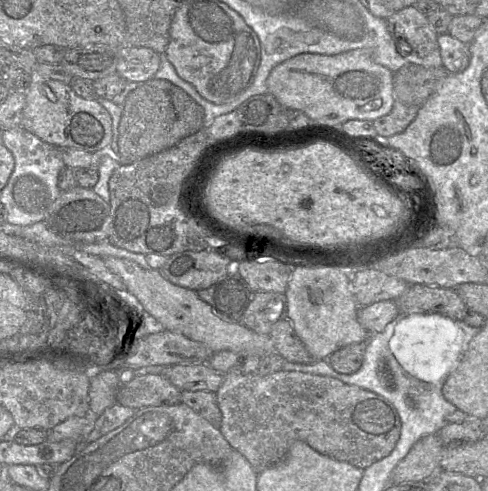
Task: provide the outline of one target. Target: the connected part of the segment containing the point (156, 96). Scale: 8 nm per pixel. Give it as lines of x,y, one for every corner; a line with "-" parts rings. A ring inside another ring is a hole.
150,79
132,90
122,104
118,125
117,156
120,165
129,165
176,145
183,138
202,129
203,109
182,89
165,79

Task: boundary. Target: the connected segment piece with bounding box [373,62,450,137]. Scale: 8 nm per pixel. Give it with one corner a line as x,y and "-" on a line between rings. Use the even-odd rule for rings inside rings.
406,63
393,75
394,104
391,111
373,121
377,135
389,137
403,132
417,116
425,101
442,85
450,72
444,67
425,67
418,64

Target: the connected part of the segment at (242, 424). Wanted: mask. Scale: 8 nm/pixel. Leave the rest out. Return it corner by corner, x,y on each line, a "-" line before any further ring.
232,369
223,375
223,382
215,395
218,407
222,414
222,422
219,431
233,450
241,453
257,472
261,472
268,467
280,463
295,441
305,442
313,450
322,455
329,456
335,460
346,462
354,467
365,470
367,467
385,458
393,451
401,432
401,420
397,410
391,402
378,394
364,390
358,386
348,385
327,376
284,370
266,376
259,376
258,374
242,374
239,371

